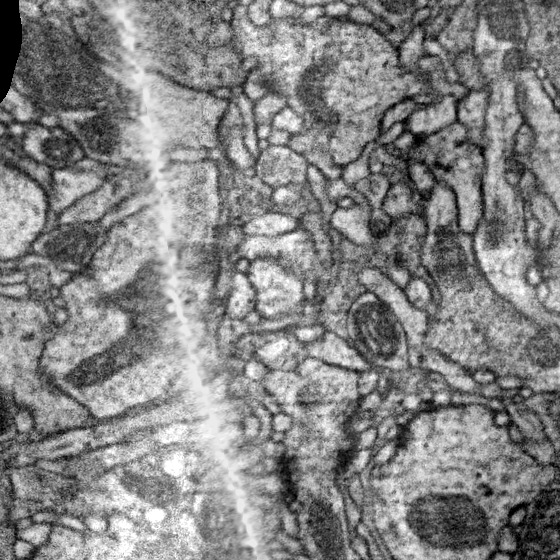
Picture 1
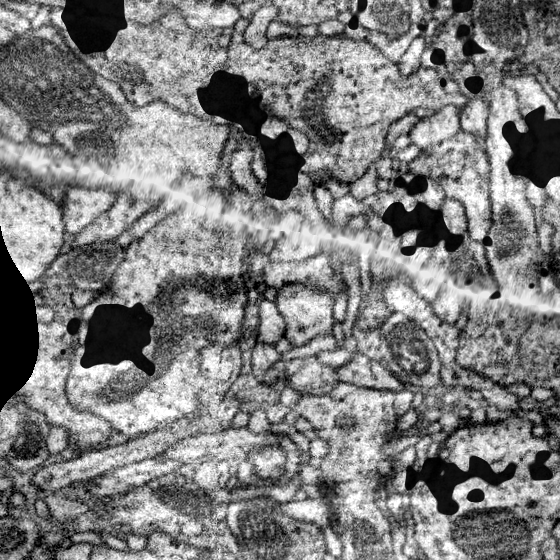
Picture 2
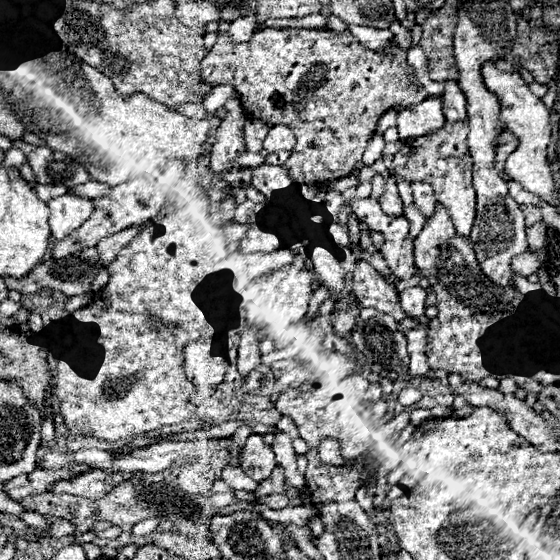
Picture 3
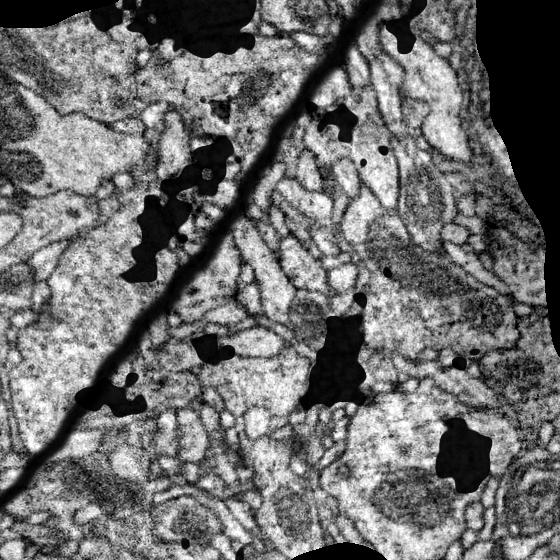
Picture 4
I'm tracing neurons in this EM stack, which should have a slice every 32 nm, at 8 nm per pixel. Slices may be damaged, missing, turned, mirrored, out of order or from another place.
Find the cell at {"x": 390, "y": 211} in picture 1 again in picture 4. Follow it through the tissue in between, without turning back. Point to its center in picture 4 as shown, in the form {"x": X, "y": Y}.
{"x": 307, "y": 173}

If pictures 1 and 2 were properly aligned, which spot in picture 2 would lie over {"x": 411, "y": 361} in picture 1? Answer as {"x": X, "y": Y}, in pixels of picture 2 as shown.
{"x": 446, "y": 379}

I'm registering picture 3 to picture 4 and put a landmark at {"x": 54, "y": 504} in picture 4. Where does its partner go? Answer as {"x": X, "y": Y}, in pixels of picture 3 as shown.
{"x": 119, "y": 514}

